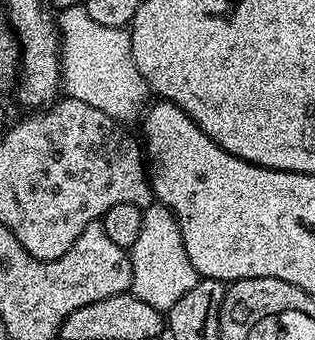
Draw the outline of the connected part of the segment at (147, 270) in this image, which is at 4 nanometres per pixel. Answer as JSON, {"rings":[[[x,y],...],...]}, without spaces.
{"rings":[[[153,203],[142,213],[140,235],[130,249],[130,265],[132,266],[133,294],[140,302],[148,302],[148,306],[156,306],[160,310],[169,310],[196,286],[200,279],[197,270],[188,262],[188,250],[184,250],[184,238],[180,238],[180,226],[173,212],[163,204]]]}

